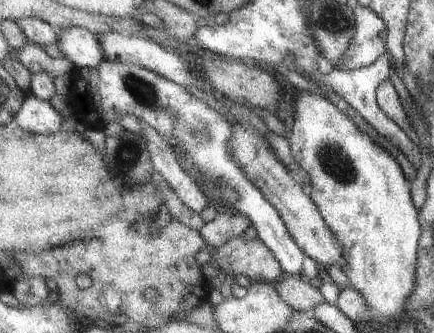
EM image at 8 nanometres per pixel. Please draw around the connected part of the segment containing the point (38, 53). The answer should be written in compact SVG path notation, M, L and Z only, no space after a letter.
M29 43L27 49L23 49L19 53L19 63L31 73L31 75L39 75L39 73L47 73L51 77L65 77L75 69L75 63L69 61L67 57L59 57L53 59L49 57L49 53L45 51L45 47L37 45L37 43Z

